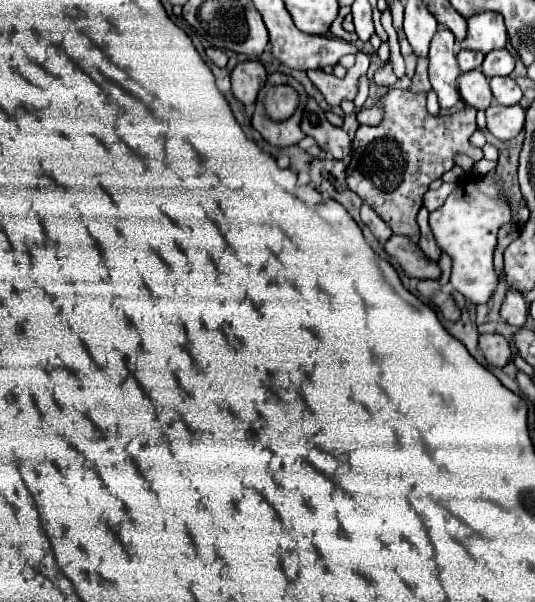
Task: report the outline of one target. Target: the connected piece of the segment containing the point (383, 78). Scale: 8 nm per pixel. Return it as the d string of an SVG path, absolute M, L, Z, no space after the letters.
M388 62L386 66L382 66L382 68L376 70L374 80L376 80L378 86L386 86L386 88L388 88L388 86L394 86L394 82L396 82L398 78L394 76L394 72L392 72L392 64Z

